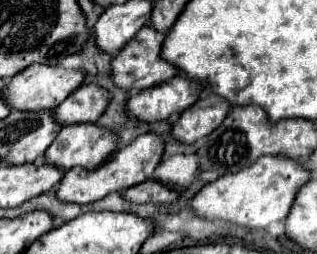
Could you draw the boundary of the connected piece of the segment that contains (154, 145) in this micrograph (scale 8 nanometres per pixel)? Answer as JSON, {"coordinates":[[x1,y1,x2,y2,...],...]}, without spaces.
{"coordinates":[[153,132,141,134,131,144,117,150,115,156,107,158,99,168,87,170,87,168,75,166,75,168,67,170,61,180,61,186,57,188,57,198,65,200,65,202,75,202,75,204,89,204,89,202,105,198,111,192,121,192,135,184,141,184,141,182,153,178,153,172,159,166,163,152,165,152,165,144,157,134,153,134]]}

